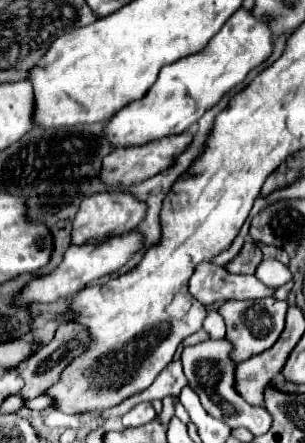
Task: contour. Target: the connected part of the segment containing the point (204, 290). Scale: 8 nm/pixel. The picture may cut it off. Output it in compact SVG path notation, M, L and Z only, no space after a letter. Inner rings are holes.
M210 261L196 267L188 289L202 305L214 305L216 301L228 299L262 299L270 297L274 291L260 283L254 275L232 275Z

